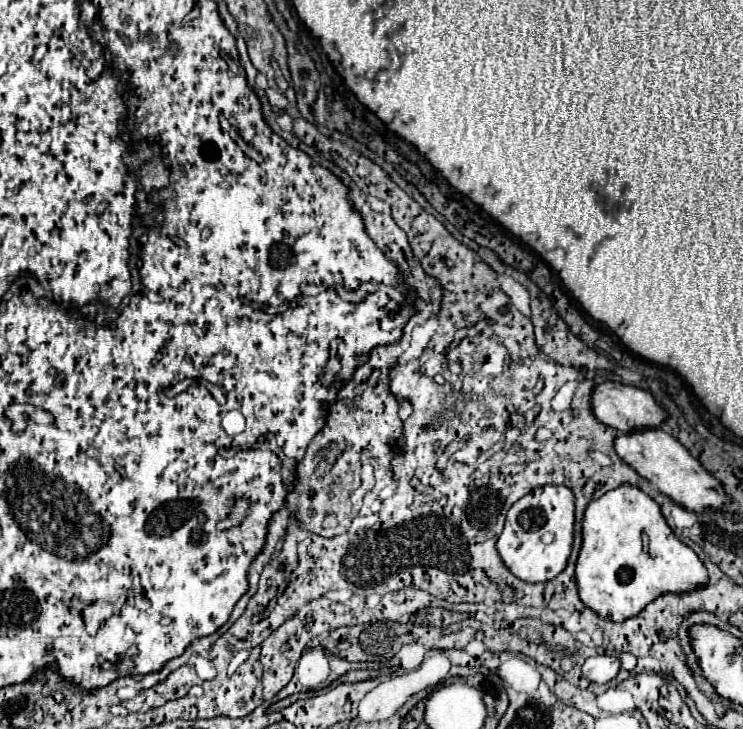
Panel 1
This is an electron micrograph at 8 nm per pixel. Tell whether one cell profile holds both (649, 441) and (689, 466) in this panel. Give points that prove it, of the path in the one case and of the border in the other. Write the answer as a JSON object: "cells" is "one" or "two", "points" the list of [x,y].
{"cells":"one","points":[[669,453]]}

